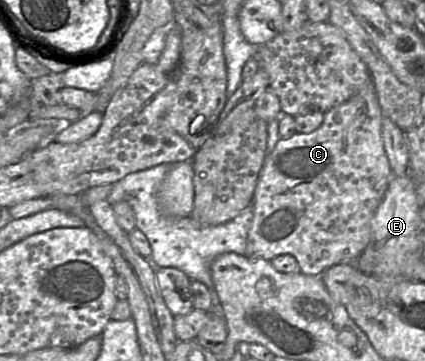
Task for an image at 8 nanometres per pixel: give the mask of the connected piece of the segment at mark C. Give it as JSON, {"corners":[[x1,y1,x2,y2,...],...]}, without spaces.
{"corners":[[370,80,367,86,361,89,358,94,354,95,344,103,326,111,321,125,314,131,309,133,295,132,288,138,280,138,272,152,267,155,264,166,261,169,257,180,253,197,253,219,248,232,245,253,248,258,262,258,271,261,278,255,291,254,297,259,301,273,308,275,321,275,326,269,333,265,342,262,348,263,359,257,371,241,372,218,384,197,389,182,394,176,382,140,381,129,383,116,384,114,373,82]]}

